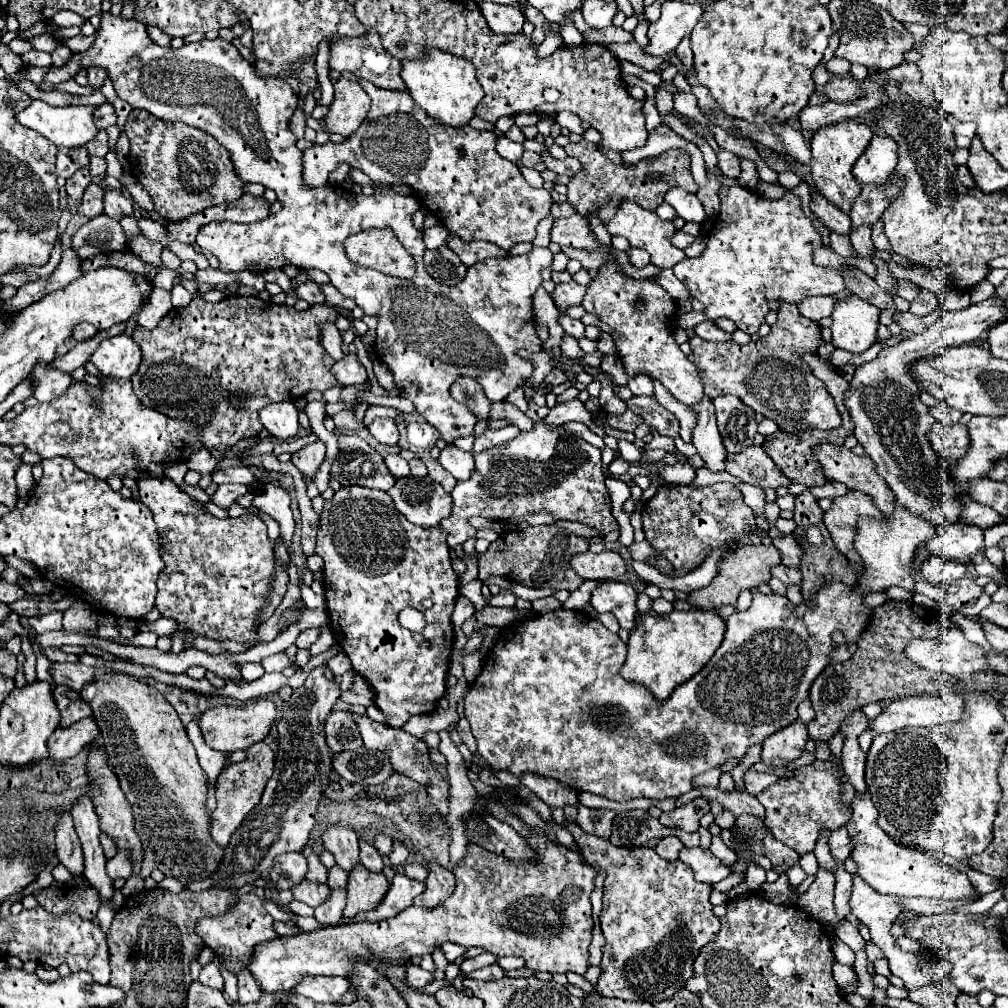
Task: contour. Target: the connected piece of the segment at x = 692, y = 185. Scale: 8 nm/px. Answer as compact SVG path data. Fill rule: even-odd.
M584 140L578 144L570 142L564 150L568 156L574 156L582 162L580 174L576 174L568 182L568 204L572 204L576 214L584 216L586 220L590 220L594 214L600 218L602 224L606 224L616 214L620 202L624 202L624 200L632 200L646 210L656 210L656 206L662 204L664 194L674 186L680 186L692 194L696 194L699 189L690 173L690 156L686 150L674 148L660 156L640 160L640 164L636 164L632 168L616 166L596 148L596 144L590 144ZM596 210L598 210L598 214L596 214Z

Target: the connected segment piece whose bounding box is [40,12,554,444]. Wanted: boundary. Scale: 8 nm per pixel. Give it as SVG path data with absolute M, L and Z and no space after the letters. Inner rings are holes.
M104 12L102 26L98 30L98 38L92 44L92 48L86 52L74 54L66 66L50 70L46 74L46 82L40 88L52 90L56 84L74 78L80 68L88 68L94 64L108 70L117 95L124 102L128 102L132 108L146 110L166 122L184 122L184 124L196 126L198 130L208 132L230 152L234 172L240 176L242 182L252 180L252 182L258 182L276 192L276 196L284 208L264 220L250 222L250 224L212 222L212 224L206 224L200 228L200 232L196 236L196 244L202 250L216 254L216 258L220 262L220 270L222 272L240 272L240 270L266 272L270 268L280 268L280 266L292 264L302 270L318 268L318 270L326 272L330 276L332 284L338 288L338 292L352 298L364 310L364 314L378 318L378 328L376 328L378 336L376 336L376 346L374 346L378 358L392 372L392 378L394 378L396 388L400 390L400 396L408 398L414 404L416 412L440 432L440 438L444 442L454 444L456 438L474 434L474 426L478 422L476 416L466 406L458 404L448 392L450 384L458 376L472 376L474 380L478 380L490 402L506 400L506 396L510 392L514 392L520 384L524 384L524 380L530 378L530 374L534 372L534 362L532 362L530 354L536 354L542 350L542 342L536 334L536 326L532 320L532 296L534 296L536 288L542 284L540 270L550 268L552 265L554 254L548 248L532 248L532 252L526 255L488 258L484 262L476 262L474 266L468 268L464 280L458 286L446 288L424 272L425 243L422 240L422 232L418 232L414 228L412 218L410 218L412 212L416 212L420 208L416 196L402 196L390 184L384 186L382 182L373 182L375 188L372 196L350 194L350 190L346 190L342 186L334 186L334 184L330 184L330 188L328 186L312 188L312 190L304 188L302 152L296 148L296 136L288 128L290 116L296 110L298 96L294 94L294 90L290 88L290 84L284 78L256 76L252 64L240 56L240 52L236 50L234 44L226 42L224 38L216 38L216 40L202 40L196 44L184 44L178 50L162 48L162 46L156 46L148 38L144 24L140 24L136 20L114 18L108 12ZM376 224L386 224L386 226L394 228L400 244L416 260L416 276L412 280L400 280L394 276L380 274L376 270L360 268L360 266L354 266L346 258L344 240L360 230L376 228ZM512 274L518 278L518 292L512 292L506 288L510 284L508 278ZM472 276L474 276L474 284L478 288L482 288L484 292L482 290L478 292L472 288ZM496 280L502 284L498 290L494 290ZM508 294L518 294L518 296L508 300Z

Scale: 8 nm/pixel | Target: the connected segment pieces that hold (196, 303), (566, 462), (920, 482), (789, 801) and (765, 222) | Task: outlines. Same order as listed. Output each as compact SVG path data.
M196 296L190 306L172 308L154 330L138 328L132 334L142 348L140 370L132 376L134 392L148 408L156 408L174 418L196 418L210 402L218 402L214 420L202 428L200 440L206 448L228 450L244 438L258 436L262 430L258 410L262 406L282 400L296 402L310 390L324 392L340 386L330 372L334 360L320 344L320 326L328 320L334 322L336 316L338 312L328 304L314 304L304 312L296 312L290 306L264 302L256 296L226 296L218 304Z
M528 410L528 418L534 422L532 430L520 432L514 440L510 440L502 446L494 446L490 450L474 454L476 468L474 468L470 480L458 482L456 488L452 490L452 498L454 498L452 516L440 524L448 532L450 548L462 546L468 538L476 536L476 528L472 528L468 522L472 516L482 516L486 520L512 520L512 518L524 518L526 514L548 512L560 520L572 520L572 522L586 524L586 526L598 530L600 536L606 536L606 534L618 530L618 522L612 516L612 506L608 500L608 488L604 484L606 476L602 472L600 448L584 442L582 438L578 438L570 432L564 432L564 426L544 424L534 410Z
M984 300L984 302L978 302L978 304L972 304L970 308L966 308L966 310L958 310L958 312L946 312L936 324L932 324L926 332L922 332L922 334L914 334L912 338L906 338L906 340L902 340L900 344L896 344L896 346L890 346L890 348L884 348L884 350L880 350L880 354L878 354L878 358L876 360L872 360L872 362L866 362L866 364L862 364L860 366L860 370L856 370L856 374L854 374L854 378L852 378L852 382L850 382L850 388L846 390L846 408L848 408L848 412L850 412L850 416L852 416L852 422L854 422L854 436L856 436L856 440L858 440L858 444L866 450L866 454L876 462L876 472L878 472L878 476L892 488L892 492L894 492L894 496L896 496L896 502L900 504L900 506L904 506L906 510L910 510L910 512L914 512L914 514L920 514L920 516L924 516L926 520L930 520L930 524L932 524L932 518L930 518L930 498L928 496L932 496L932 492L934 490L950 490L950 488L954 488L954 480L952 480L952 476L950 476L950 470L948 470L948 464L946 464L946 460L942 460L934 450L932 450L932 444L930 444L930 440L928 440L928 432L930 432L930 428L932 428L932 424L934 424L934 418L930 416L930 412L928 412L928 406L924 406L922 402L920 402L920 388L918 388L918 382L914 380L914 376L912 376L912 364L916 362L916 360L922 360L922 358L930 358L930 356L934 356L936 352L938 352L938 348L950 348L950 346L960 346L960 344L968 344L968 342L974 342L974 340L978 340L980 336L982 336L982 332L988 332L994 324L998 324L998 322L1002 322L1006 318L1006 302L1000 302L1000 300Z
M834 758L828 762L814 760L812 764L798 768L792 778L774 782L756 798L766 808L766 824L774 838L796 850L800 856L814 850L820 828L836 830L846 826L852 816L852 808L840 802L840 780L834 768Z
M724 186L720 200L720 214L708 232L704 252L674 266L676 278L682 280L690 296L704 304L710 322L728 318L738 330L756 334L770 312L770 300L798 304L806 296L828 296L844 290L842 270L846 266L834 270L812 262L812 252L822 246L822 234L802 212L798 196L784 194L780 200L768 200L742 186Z

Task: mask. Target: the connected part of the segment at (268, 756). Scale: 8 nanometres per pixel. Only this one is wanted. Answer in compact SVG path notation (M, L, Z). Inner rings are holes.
M262 740L262 742L256 742L252 748L248 748L246 760L238 762L238 764L232 764L232 766L228 766L220 772L220 776L216 780L218 806L212 812L212 838L218 846L228 844L232 832L242 824L246 814L260 802L264 786L266 786L268 778L272 776L272 768L274 768L274 752Z

